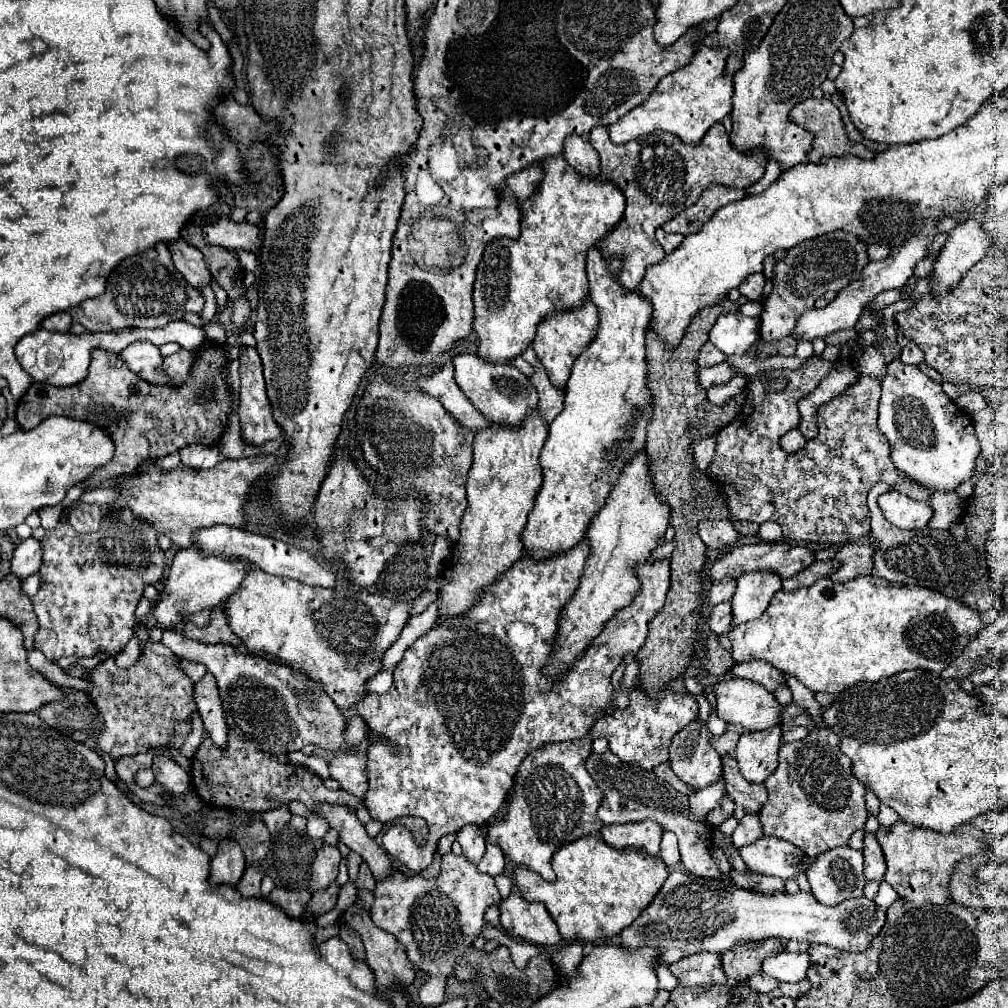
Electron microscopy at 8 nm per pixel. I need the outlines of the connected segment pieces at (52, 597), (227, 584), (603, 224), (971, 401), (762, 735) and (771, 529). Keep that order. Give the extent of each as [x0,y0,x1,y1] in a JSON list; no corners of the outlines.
[[31,511,165,661],[153,547,247,629],[473,155,625,365],[954,391,987,415],[737,727,781,783],[757,521,781,541]]

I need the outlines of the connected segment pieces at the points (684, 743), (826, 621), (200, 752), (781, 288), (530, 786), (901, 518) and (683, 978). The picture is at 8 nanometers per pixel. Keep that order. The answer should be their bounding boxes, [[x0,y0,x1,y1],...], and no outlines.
[[669,721,721,789],[727,575,981,693],[191,729,363,813],[755,231,869,351],[487,735,603,881],[877,491,933,529],[669,951,727,987]]

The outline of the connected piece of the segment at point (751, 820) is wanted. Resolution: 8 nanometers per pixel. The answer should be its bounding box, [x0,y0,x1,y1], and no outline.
[733,815,763,847]

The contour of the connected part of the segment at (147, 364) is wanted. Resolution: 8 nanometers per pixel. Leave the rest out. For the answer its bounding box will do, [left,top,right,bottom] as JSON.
[121,341,173,385]

